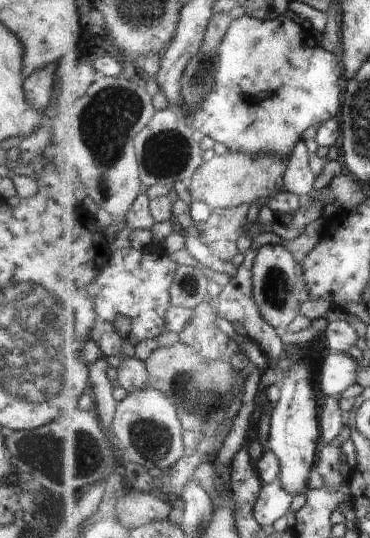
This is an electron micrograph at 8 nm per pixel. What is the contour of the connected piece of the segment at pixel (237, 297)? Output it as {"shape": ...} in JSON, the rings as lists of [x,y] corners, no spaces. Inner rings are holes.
{"shape":[[[254,243],[248,252],[240,259],[238,262],[238,273],[232,278],[231,282],[224,287],[217,299],[217,305],[222,317],[225,317],[234,325],[236,323],[244,325],[244,329],[248,331],[248,338],[252,341],[256,341],[271,358],[278,360],[285,357],[289,349],[282,343],[282,332],[274,328],[263,317],[259,305],[254,299],[253,269],[261,247],[261,243]]]}

